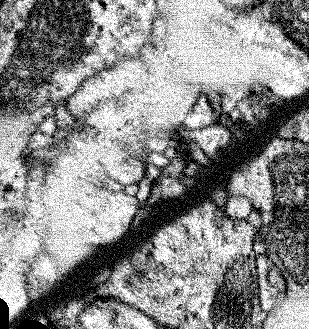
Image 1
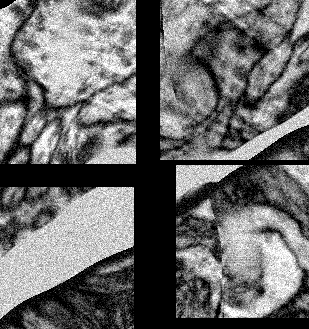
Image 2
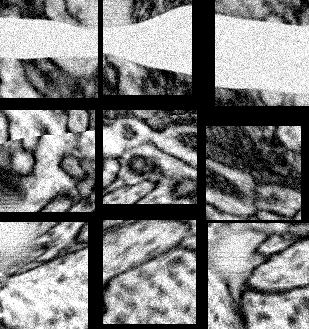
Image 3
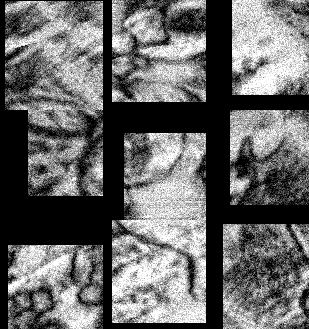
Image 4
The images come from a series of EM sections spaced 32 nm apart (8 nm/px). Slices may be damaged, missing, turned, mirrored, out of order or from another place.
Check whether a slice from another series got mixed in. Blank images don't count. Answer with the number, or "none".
1

